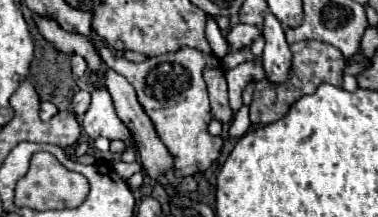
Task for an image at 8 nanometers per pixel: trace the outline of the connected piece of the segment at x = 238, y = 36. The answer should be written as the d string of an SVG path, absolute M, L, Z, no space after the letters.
M236 23L226 31L226 41L230 43L230 47L234 49L244 49L250 47L250 43L260 35L258 27L252 25L244 25L244 23Z

